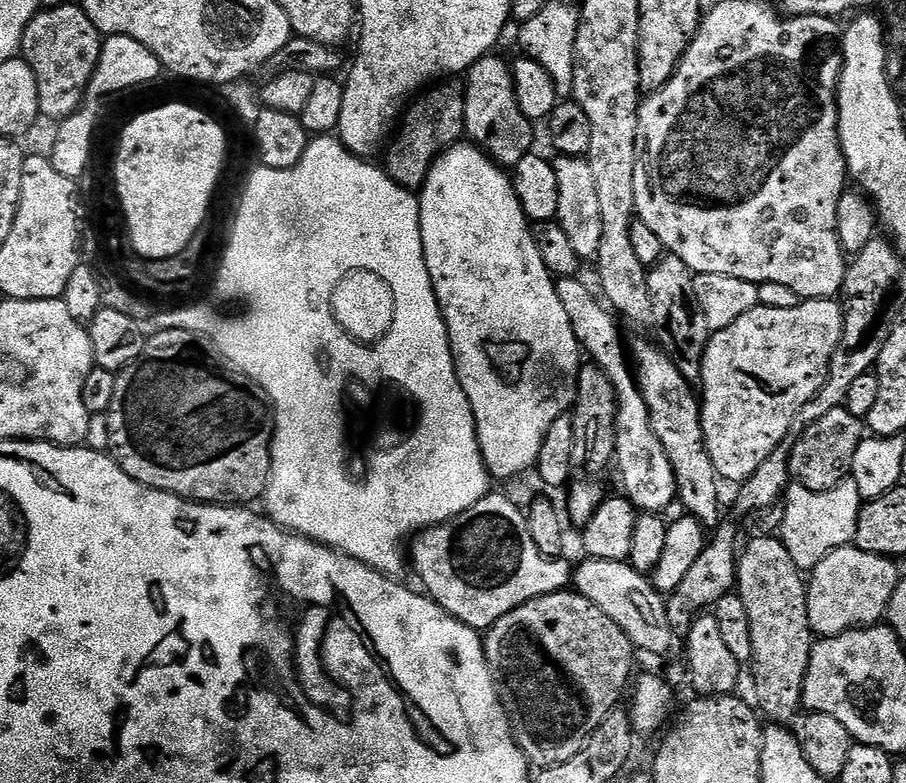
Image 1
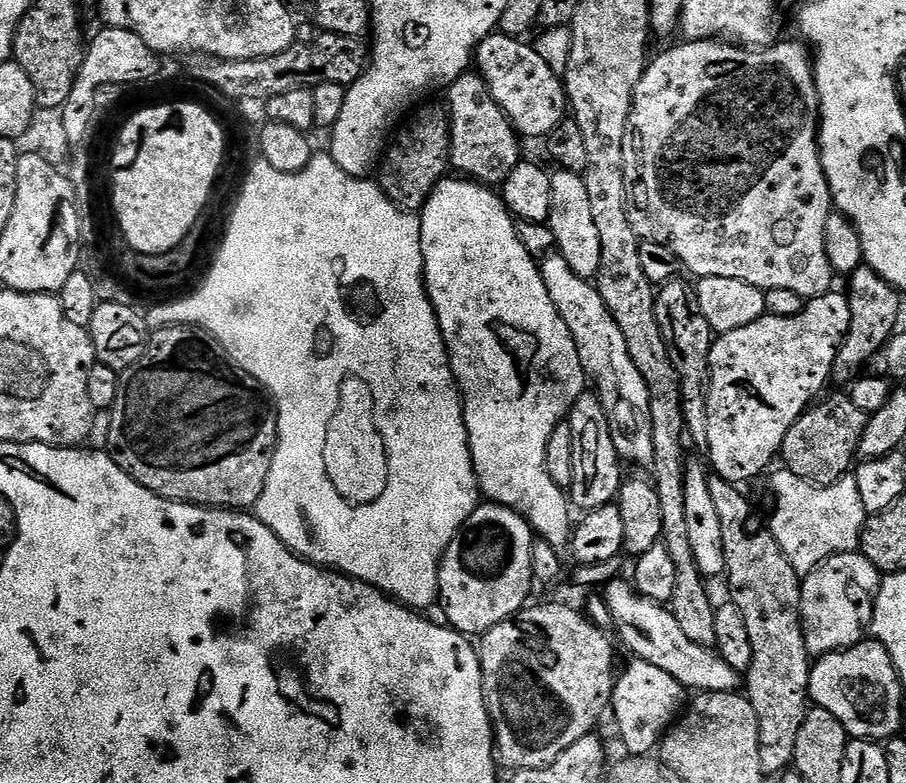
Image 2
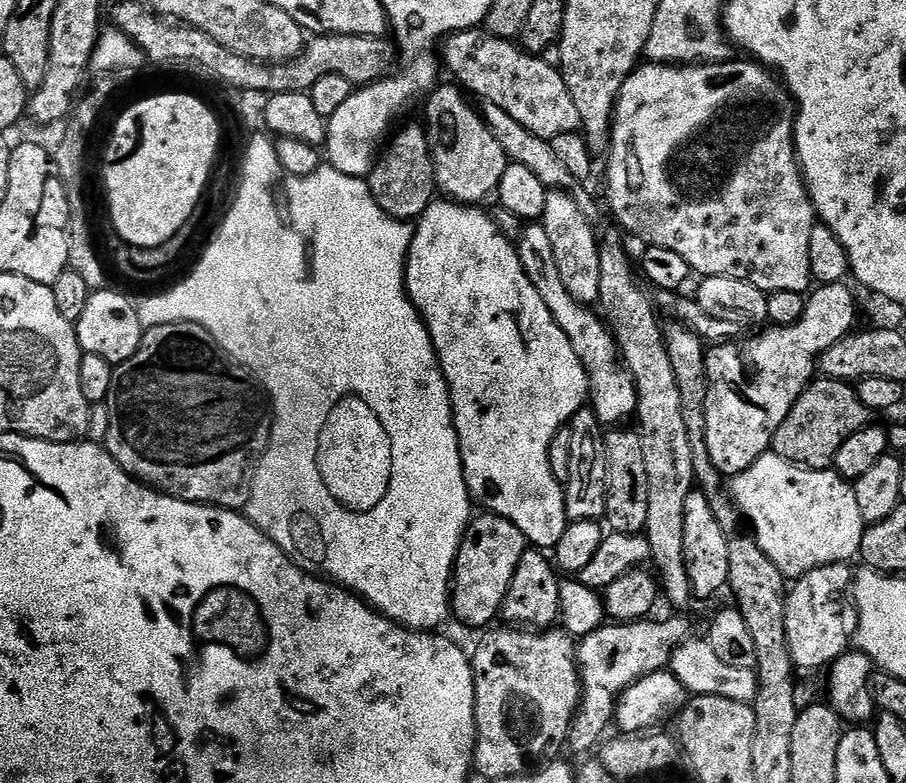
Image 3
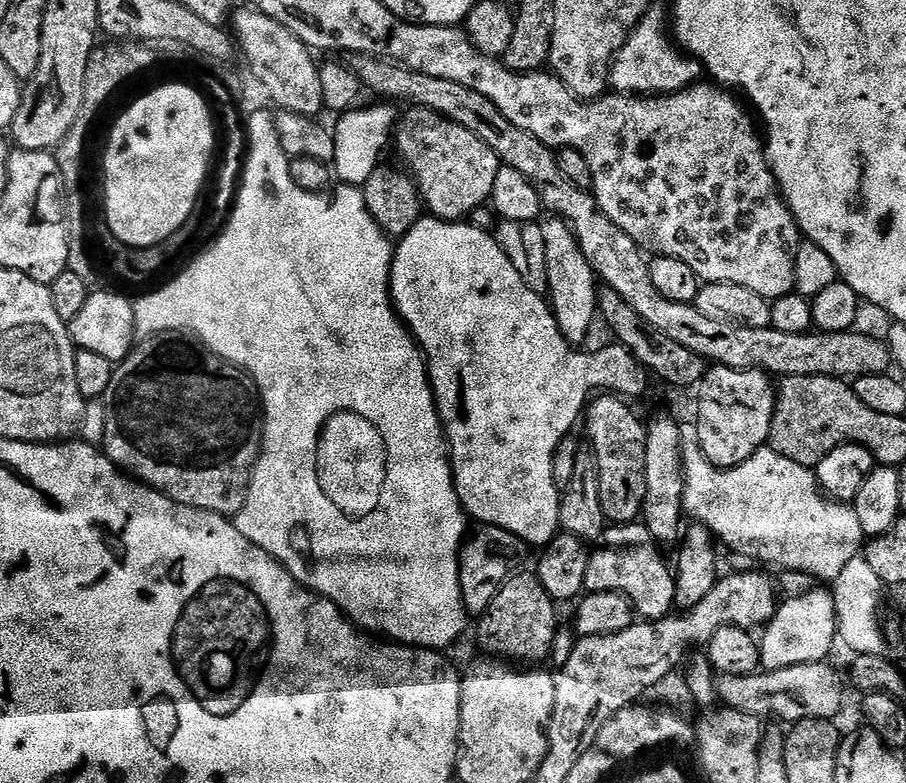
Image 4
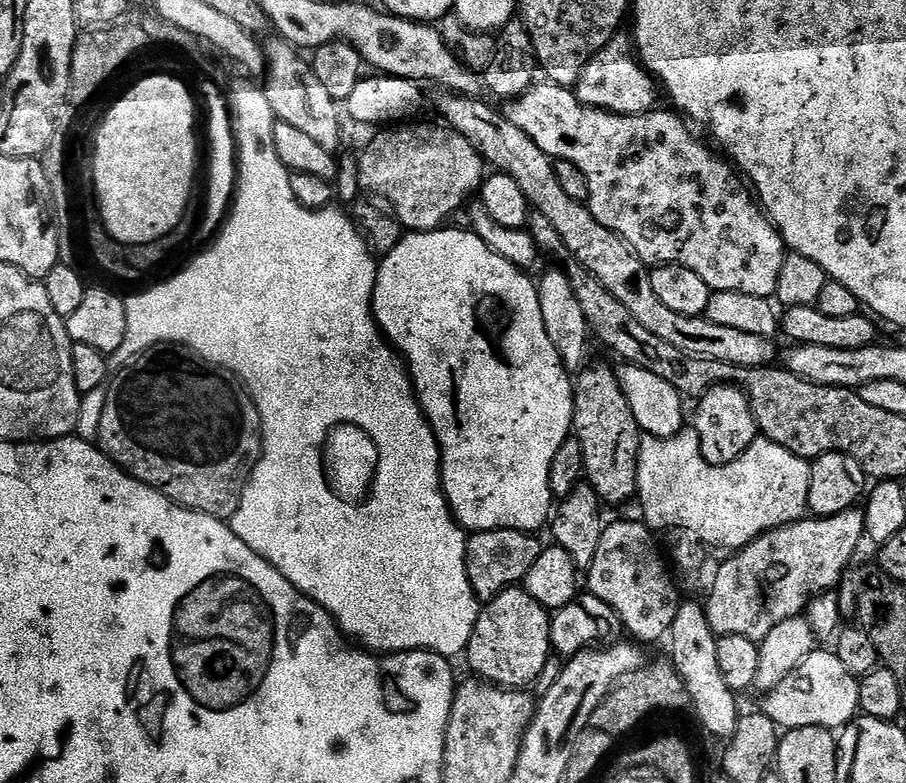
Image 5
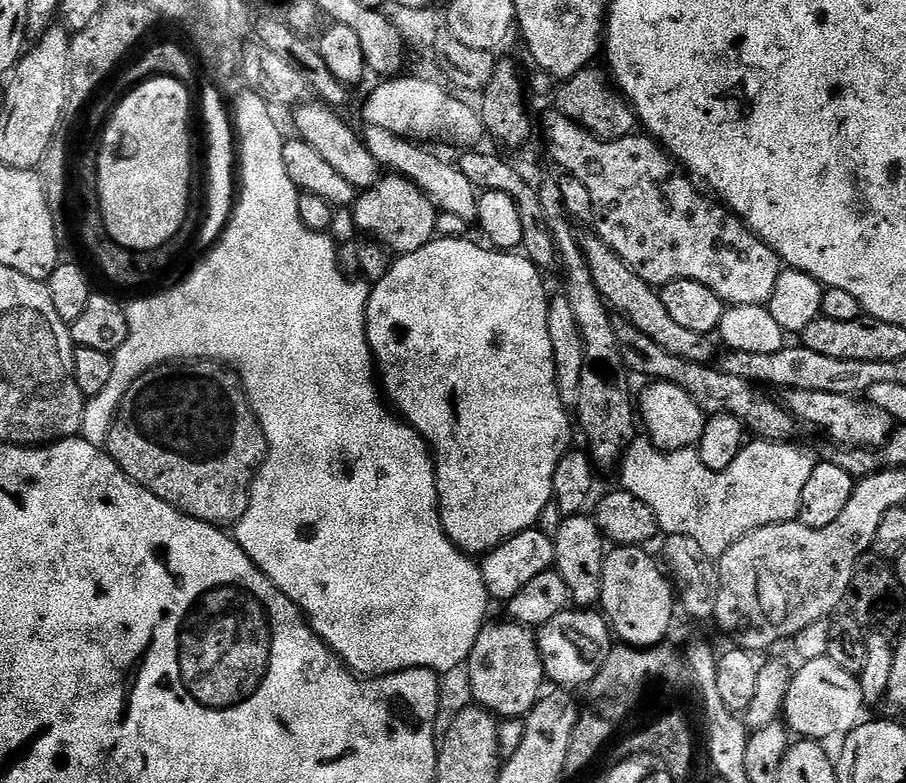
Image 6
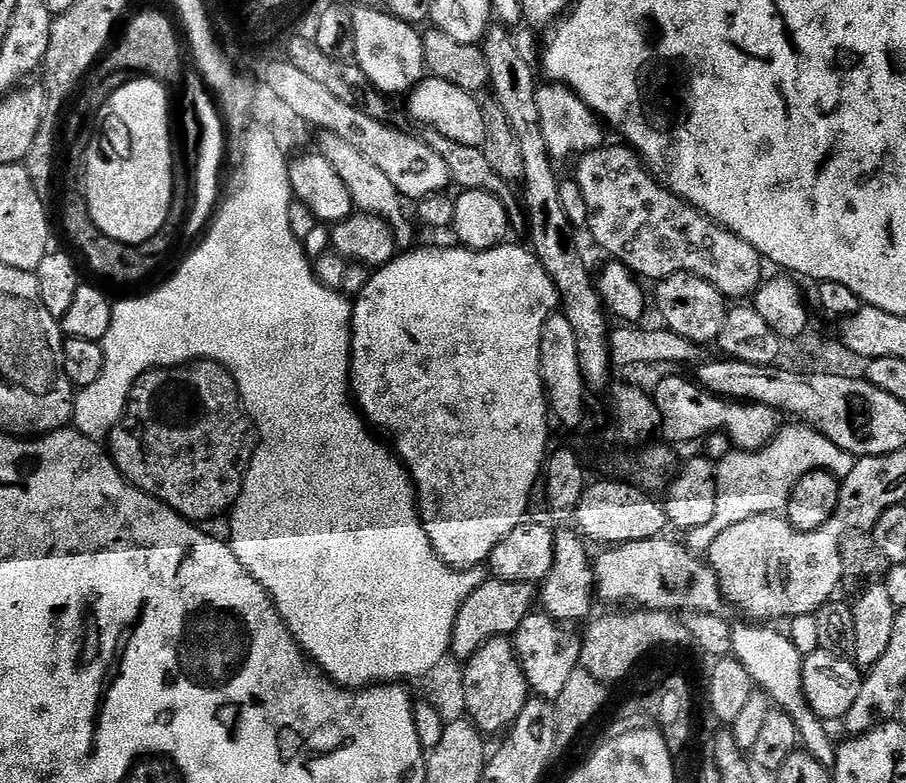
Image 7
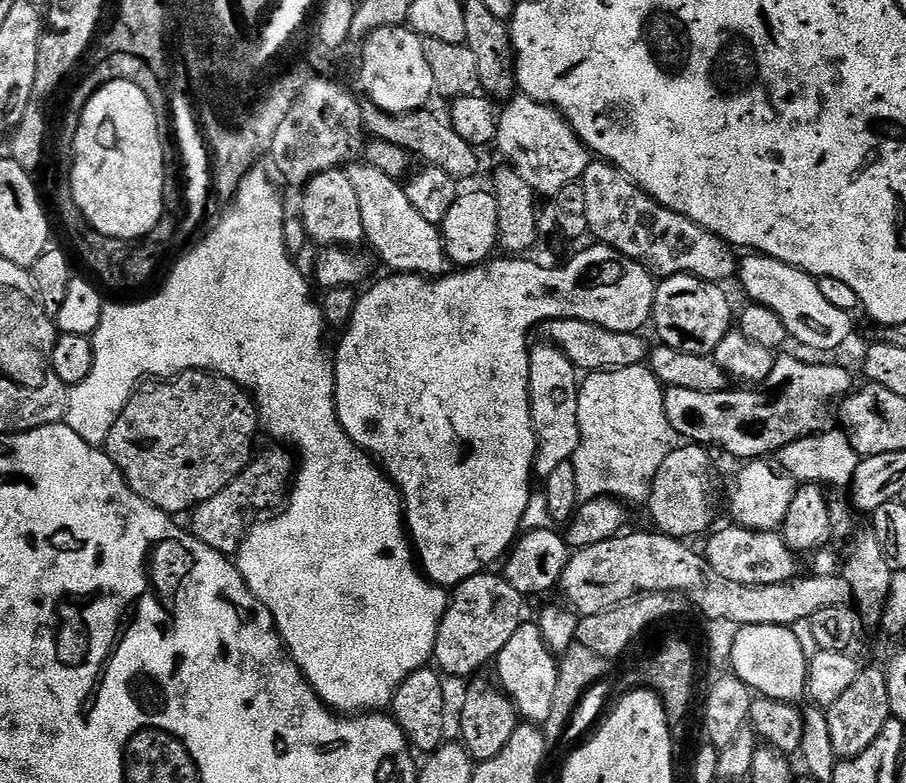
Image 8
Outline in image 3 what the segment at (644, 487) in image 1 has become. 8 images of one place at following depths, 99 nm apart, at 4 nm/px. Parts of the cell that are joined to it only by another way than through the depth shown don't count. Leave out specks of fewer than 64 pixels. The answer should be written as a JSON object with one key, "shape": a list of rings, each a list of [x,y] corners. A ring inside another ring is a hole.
{"shape":[[[532,222],[525,227],[520,234],[518,251],[530,282],[534,282],[534,290],[538,290],[538,294],[542,294],[542,302],[546,302],[548,312],[554,318],[556,327],[562,330],[562,334],[566,338],[570,338],[570,346],[574,346],[574,354],[578,354],[580,366],[588,371],[592,411],[596,413],[601,425],[623,425],[620,423],[627,416],[629,419],[636,415],[638,394],[634,378],[624,367],[624,361],[620,349],[616,347],[616,338],[612,335],[612,329],[591,307],[577,302],[570,294],[570,290],[566,290],[566,282],[562,282],[562,274],[558,274],[558,266],[554,262],[554,250],[550,247],[550,237],[546,235],[543,223]]]}

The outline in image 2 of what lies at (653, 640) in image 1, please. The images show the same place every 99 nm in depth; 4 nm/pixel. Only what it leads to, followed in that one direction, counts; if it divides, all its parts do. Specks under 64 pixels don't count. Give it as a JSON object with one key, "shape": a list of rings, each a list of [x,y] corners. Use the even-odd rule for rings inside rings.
{"shape":[[[615,578],[609,581],[603,585],[602,591],[604,591],[604,600],[608,603],[608,612],[612,615],[613,622],[616,623],[617,633],[615,632],[615,635],[618,640],[618,635],[620,635],[621,642],[632,651],[630,653],[633,657],[658,666],[659,669],[676,678],[688,690],[696,688],[695,690],[700,692],[734,692],[741,687],[741,673],[734,671],[730,662],[722,659],[719,652],[698,642],[690,642],[690,638],[686,638],[686,634],[682,631],[682,626],[678,626],[678,622],[665,605],[655,604],[653,600],[637,592],[635,583],[628,581],[627,584],[622,579]]]}

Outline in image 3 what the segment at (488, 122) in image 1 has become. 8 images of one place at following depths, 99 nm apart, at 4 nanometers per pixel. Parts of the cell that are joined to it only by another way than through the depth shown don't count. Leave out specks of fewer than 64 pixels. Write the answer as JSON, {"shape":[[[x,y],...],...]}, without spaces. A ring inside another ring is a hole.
{"shape":[[[441,83],[427,97],[428,105],[424,108],[436,187],[449,201],[476,206],[481,203],[479,200],[499,189],[502,174],[506,174],[510,161],[506,150],[502,150],[502,142],[498,142],[483,115],[472,109],[473,101],[455,83],[447,83]]]}

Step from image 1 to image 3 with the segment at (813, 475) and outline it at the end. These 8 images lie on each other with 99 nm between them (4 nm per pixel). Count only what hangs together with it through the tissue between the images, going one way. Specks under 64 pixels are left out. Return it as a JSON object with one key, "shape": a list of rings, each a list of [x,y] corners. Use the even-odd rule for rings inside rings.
{"shape":[[[813,379],[790,410],[786,422],[776,428],[771,451],[777,452],[786,462],[794,462],[815,472],[831,469],[836,462],[842,442],[859,428],[869,423],[870,413],[858,398],[855,387],[843,380]]]}

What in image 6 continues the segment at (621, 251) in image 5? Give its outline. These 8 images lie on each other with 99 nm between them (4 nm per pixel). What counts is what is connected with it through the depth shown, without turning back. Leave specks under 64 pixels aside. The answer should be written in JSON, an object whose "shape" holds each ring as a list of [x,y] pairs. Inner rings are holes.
{"shape":[[[592,234],[589,237],[589,240],[585,239],[582,244],[584,257],[590,266],[594,284],[598,286],[609,309],[617,313],[620,311],[619,315],[623,319],[628,320],[637,330],[670,354],[701,362],[711,361],[711,356],[717,355],[717,341],[709,333],[690,330],[682,326],[682,322],[674,322],[674,318],[670,318],[670,310],[666,310],[662,302],[659,291],[642,278],[638,278],[638,274],[634,274],[634,270],[630,270],[630,266],[626,266],[622,258],[618,258],[618,254],[614,254],[614,250],[610,250],[610,246],[606,246],[606,242],[602,242],[599,236]]]}

